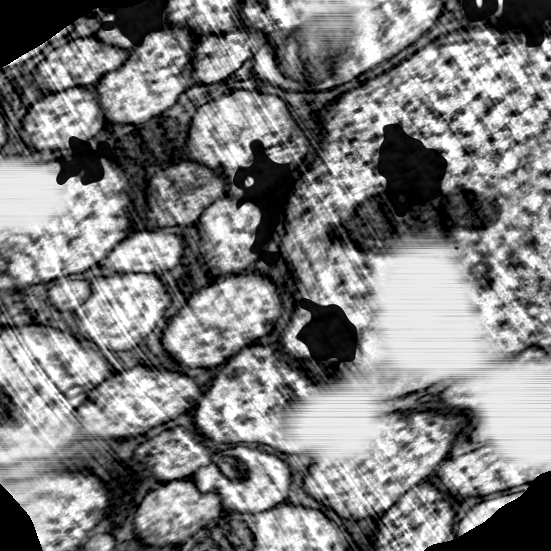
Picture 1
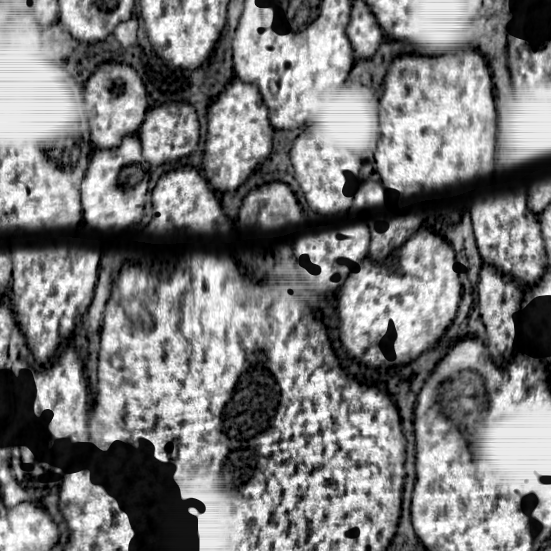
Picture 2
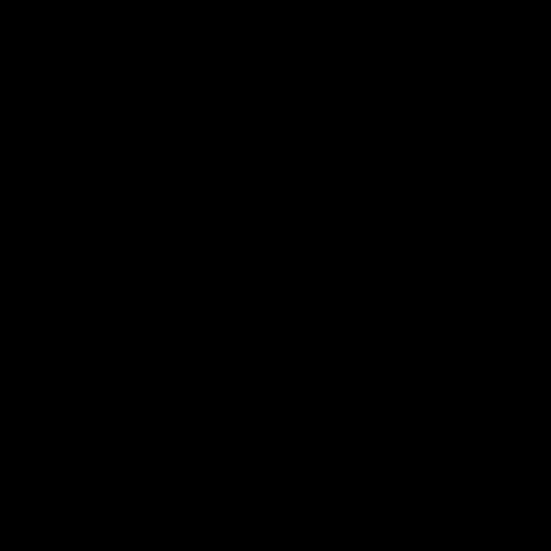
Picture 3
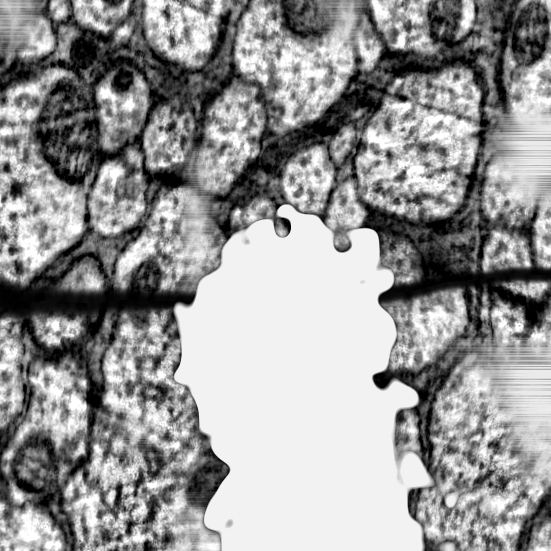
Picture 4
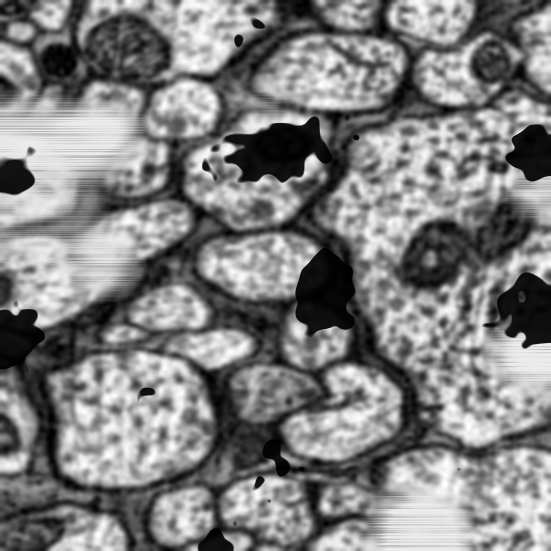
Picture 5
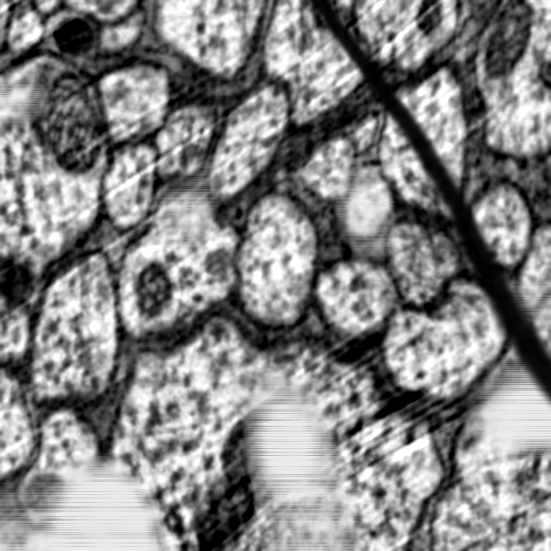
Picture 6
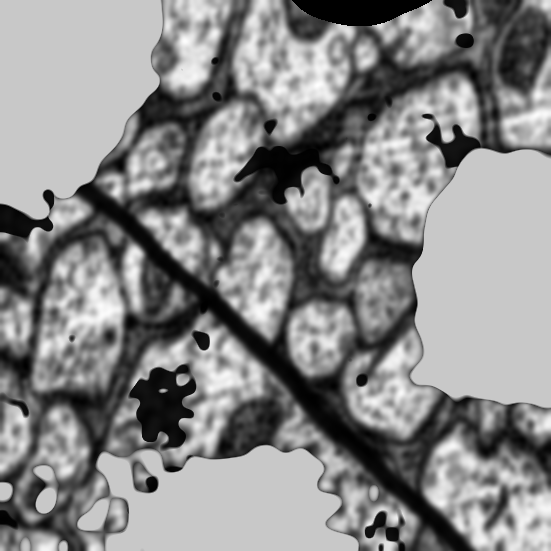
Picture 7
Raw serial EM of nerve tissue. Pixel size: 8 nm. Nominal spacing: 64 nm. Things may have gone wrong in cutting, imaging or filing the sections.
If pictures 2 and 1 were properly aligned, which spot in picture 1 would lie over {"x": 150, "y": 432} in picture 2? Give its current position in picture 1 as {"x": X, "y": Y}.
{"x": 490, "y": 309}

